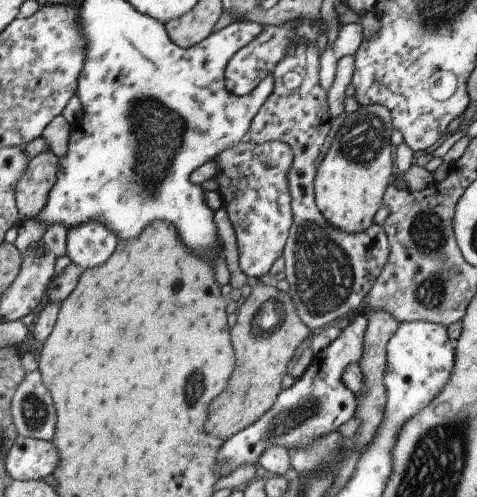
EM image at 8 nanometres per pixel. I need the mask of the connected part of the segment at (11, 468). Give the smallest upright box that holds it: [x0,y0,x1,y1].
[4,435,59,481]

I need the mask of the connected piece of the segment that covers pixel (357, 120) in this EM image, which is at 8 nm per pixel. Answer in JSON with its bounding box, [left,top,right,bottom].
[314,105,395,235]

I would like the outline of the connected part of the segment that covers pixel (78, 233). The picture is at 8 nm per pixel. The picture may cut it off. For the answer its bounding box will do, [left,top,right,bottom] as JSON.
[65,220,117,269]

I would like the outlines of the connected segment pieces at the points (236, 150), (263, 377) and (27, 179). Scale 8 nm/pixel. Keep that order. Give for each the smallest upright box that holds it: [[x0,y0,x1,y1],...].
[[210,138,292,276],[203,282,311,441],[14,151,58,219]]

